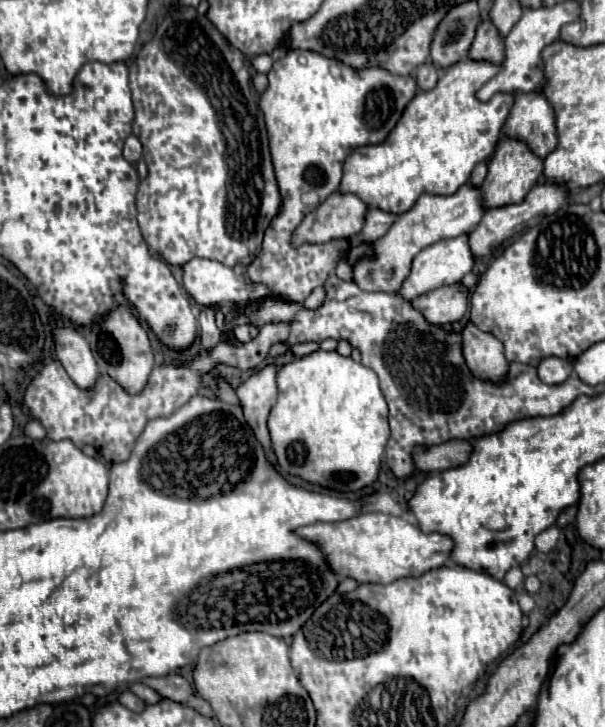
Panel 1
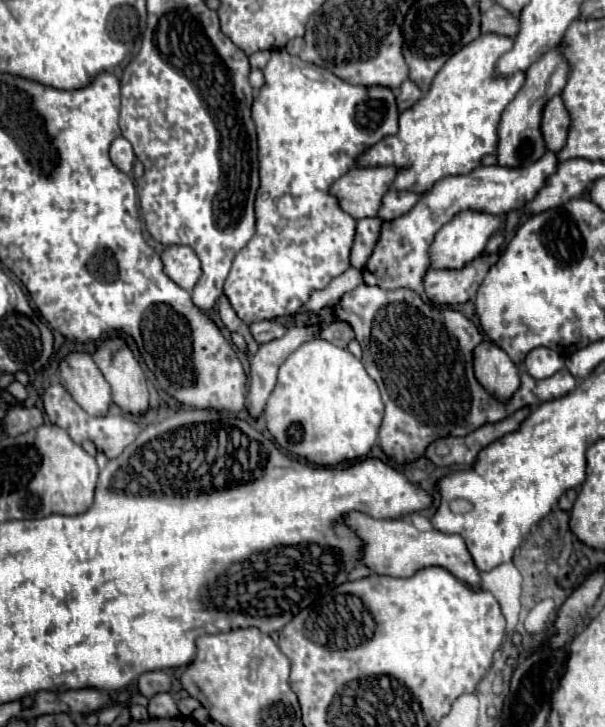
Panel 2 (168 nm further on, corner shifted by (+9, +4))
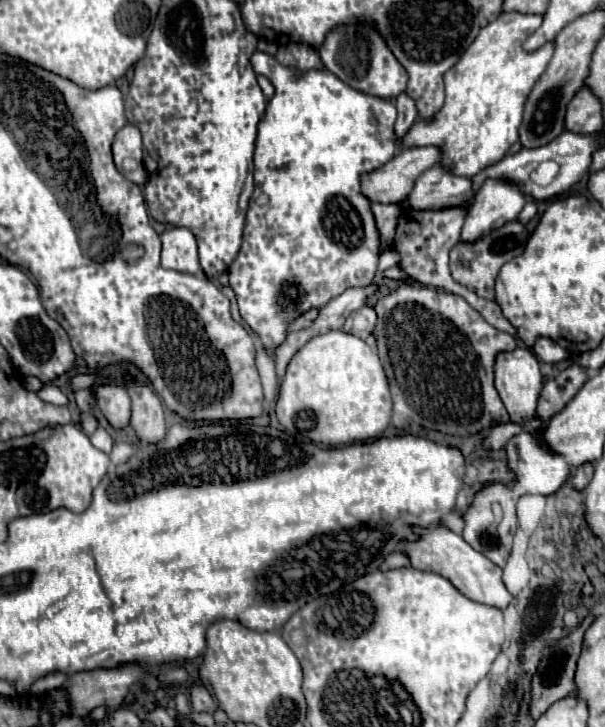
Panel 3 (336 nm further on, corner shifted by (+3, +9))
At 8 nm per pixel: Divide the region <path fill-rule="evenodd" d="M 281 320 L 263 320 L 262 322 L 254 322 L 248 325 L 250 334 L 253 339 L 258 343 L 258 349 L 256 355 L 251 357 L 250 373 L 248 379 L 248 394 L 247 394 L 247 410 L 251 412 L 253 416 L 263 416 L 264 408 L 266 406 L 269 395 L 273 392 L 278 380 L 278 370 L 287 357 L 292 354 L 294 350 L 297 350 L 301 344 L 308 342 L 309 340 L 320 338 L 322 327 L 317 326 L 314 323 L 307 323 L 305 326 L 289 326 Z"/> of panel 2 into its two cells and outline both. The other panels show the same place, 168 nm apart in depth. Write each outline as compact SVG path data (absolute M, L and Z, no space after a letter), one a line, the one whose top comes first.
M263 320L262 322L254 322L251 325L248 325L250 334L253 336L253 339L257 343L271 342L284 336L286 333L289 324L284 323L281 320Z
M307 323L305 326L289 326L286 333L281 338L272 340L271 342L258 343L257 353L250 359L247 413L251 412L253 416L257 416L257 414L259 414L259 417L263 416L267 399L269 399L269 395L271 395L271 392L273 392L276 386L278 370L283 361L287 359L294 350L297 350L301 344L309 340L320 338L321 331L322 327L314 323Z

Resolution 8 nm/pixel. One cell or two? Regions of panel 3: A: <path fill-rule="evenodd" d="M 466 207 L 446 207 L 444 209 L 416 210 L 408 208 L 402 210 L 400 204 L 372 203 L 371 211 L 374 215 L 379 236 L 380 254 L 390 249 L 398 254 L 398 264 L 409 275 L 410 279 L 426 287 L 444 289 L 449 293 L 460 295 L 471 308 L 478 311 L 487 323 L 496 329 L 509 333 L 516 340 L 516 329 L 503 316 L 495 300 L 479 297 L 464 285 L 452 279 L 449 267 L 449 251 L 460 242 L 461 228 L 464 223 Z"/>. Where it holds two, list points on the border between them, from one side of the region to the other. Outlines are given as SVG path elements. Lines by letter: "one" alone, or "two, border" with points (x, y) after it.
A: two, border (402, 210), (398, 215), (394, 235), (391, 238), (391, 248)

